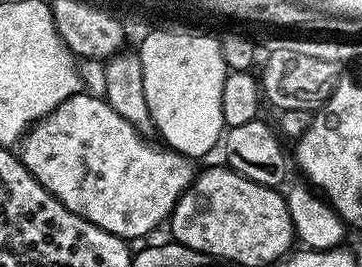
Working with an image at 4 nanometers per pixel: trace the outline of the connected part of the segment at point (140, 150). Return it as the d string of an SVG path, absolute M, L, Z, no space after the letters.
M82 91L59 103L55 111L30 127L19 142L19 156L33 178L48 193L55 195L67 211L75 211L75 215L116 237L145 237L156 225L170 220L183 191L193 182L195 168L190 158L160 144L152 145L141 137L144 137L142 130L127 123L119 111L105 102L104 96L92 97L88 91Z

